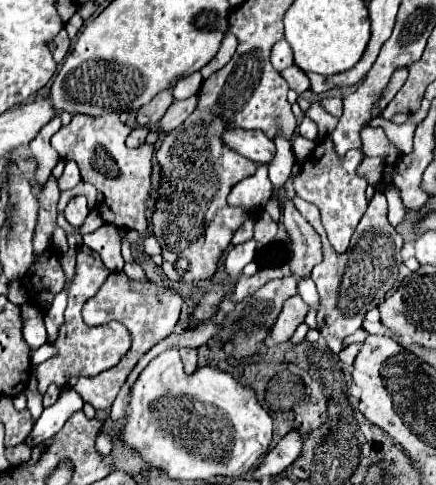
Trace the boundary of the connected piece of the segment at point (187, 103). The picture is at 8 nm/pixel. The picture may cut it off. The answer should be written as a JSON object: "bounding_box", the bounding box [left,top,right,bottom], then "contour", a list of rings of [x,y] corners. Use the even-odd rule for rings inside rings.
{"bounding_box":[160,95,198,133],"contour":[[[198,95],[188,97],[188,99],[184,99],[184,101],[174,101],[174,103],[168,107],[166,115],[160,119],[162,131],[168,133],[168,131],[180,127],[180,125],[186,121],[186,117],[192,115],[192,111],[196,109],[196,105],[198,105]]]}

